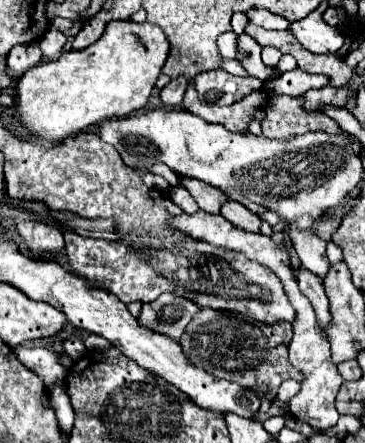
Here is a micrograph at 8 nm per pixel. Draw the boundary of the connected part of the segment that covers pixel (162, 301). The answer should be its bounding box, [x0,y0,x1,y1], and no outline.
[138,294,200,338]

